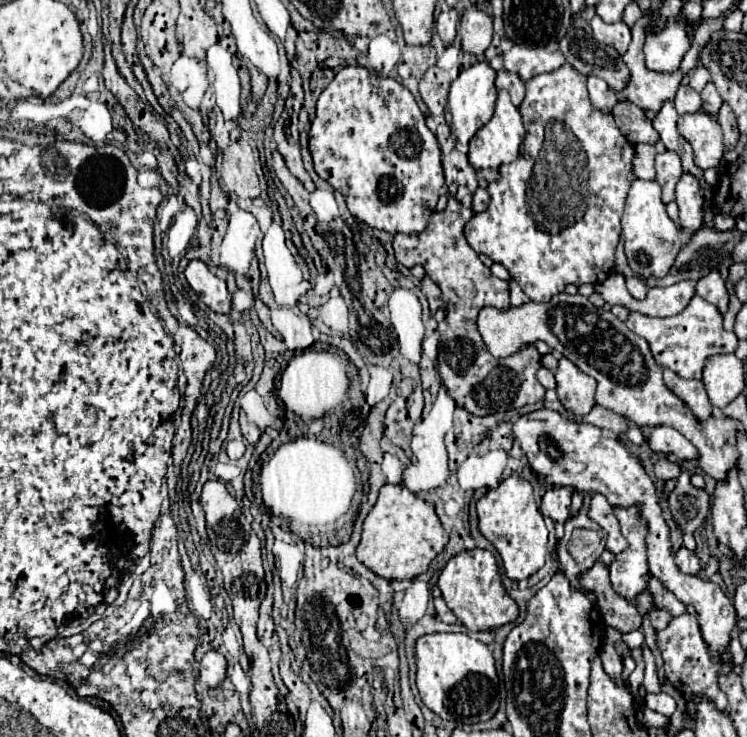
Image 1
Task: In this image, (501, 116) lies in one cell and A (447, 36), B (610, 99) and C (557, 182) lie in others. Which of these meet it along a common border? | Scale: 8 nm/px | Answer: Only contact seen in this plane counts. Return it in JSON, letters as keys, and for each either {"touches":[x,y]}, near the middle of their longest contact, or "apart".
{"A":"apart","B":"apart","C":{"touches":[522,140]}}

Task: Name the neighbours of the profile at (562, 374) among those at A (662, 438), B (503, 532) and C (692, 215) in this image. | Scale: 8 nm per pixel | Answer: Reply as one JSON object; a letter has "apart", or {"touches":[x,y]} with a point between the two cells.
{"A":"apart","B":"apart","C":"apart"}

